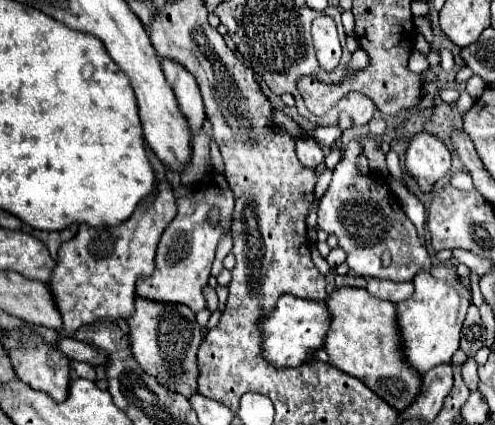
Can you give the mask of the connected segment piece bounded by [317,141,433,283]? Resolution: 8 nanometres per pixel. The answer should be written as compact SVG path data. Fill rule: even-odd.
M351 141L345 149L345 157L337 163L335 171L333 171L333 179L331 179L331 185L329 189L325 191L323 199L321 199L321 205L319 205L319 229L327 231L327 233L333 233L339 241L339 247L345 249L347 253L347 265L353 269L355 275L363 275L365 279L387 279L387 281L393 281L393 283L409 283L413 281L413 277L419 273L419 271L429 271L431 269L431 257L429 257L429 251L419 243L419 235L417 235L417 229L415 225L407 219L405 211L401 209L397 197L391 193L391 189L381 183L381 181L375 181L373 177L361 177L359 171L357 171L357 155L361 153L361 147L359 143ZM387 249L391 253L391 263L385 267L383 261L381 261L381 251Z

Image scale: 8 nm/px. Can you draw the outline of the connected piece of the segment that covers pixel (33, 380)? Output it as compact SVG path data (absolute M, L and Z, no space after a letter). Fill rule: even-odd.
M3 331L3 333L5 333L3 343L7 343L7 351L11 355L15 375L23 379L27 385L31 385L33 389L45 391L55 401L63 401L69 385L69 357L65 357L55 347L49 347L49 343L45 343L41 337L29 335L29 331L25 331L25 335L13 335L11 331Z

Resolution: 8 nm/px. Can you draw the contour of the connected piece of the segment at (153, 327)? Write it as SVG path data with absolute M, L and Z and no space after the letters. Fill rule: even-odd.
M135 297L135 313L127 319L131 351L145 373L157 377L165 387L189 397L197 391L197 349L203 327L197 325L195 313L187 305L149 301Z

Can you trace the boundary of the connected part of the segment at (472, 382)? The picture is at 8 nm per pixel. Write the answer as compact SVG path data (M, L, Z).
M467 359L463 365L463 381L469 387L469 391L477 391L479 387L479 375L477 375L477 363L475 359Z

